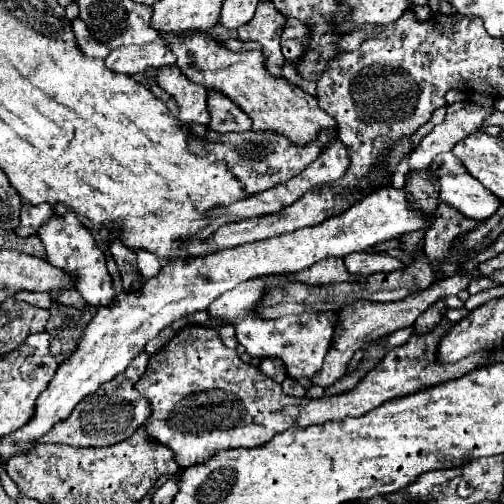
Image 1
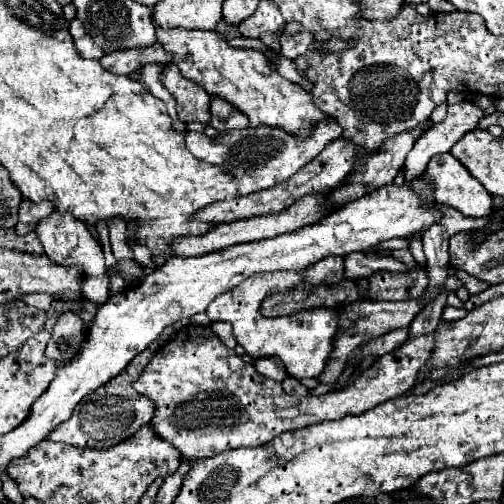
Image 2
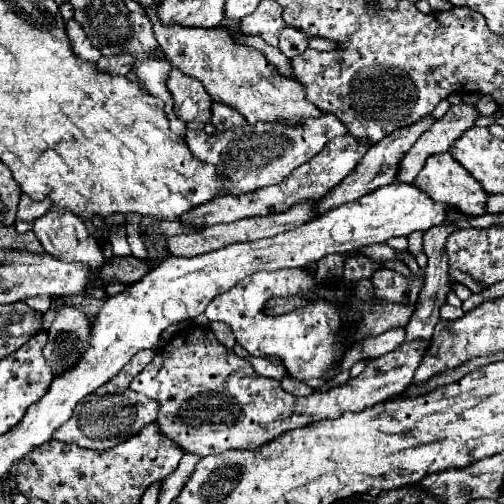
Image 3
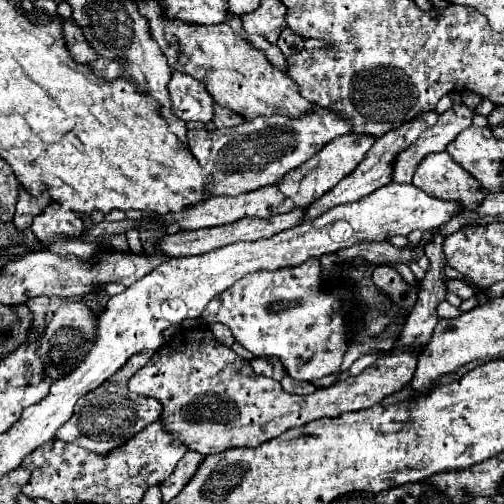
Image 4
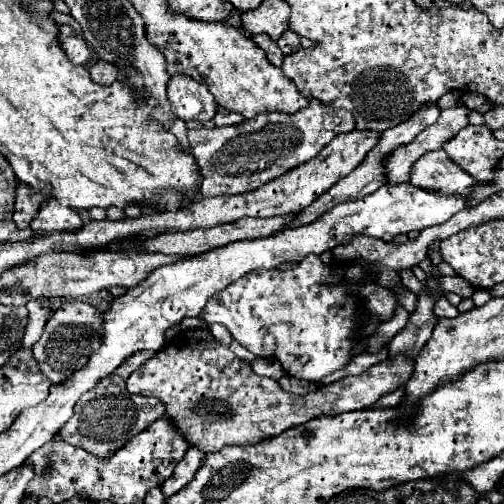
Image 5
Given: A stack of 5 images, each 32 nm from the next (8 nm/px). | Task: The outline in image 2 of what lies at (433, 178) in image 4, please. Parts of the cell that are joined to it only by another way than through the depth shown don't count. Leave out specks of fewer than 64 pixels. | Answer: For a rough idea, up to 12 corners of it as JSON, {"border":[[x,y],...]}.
{"border":[[450,152],[422,178],[438,204],[472,218],[494,212],[486,192]]}

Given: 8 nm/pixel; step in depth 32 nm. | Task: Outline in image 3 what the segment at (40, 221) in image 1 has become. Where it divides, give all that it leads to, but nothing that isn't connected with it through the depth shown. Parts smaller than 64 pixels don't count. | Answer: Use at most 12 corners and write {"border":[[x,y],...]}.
{"border":[[26,194],[18,204],[16,232],[32,224],[52,208],[52,200],[32,200]]}

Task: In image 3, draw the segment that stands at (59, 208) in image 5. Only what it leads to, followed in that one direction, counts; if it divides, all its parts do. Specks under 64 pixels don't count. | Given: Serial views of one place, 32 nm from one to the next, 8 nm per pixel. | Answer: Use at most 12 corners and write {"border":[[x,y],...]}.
{"border":[[56,206],[34,222],[44,250],[100,268],[104,254],[76,214]]}

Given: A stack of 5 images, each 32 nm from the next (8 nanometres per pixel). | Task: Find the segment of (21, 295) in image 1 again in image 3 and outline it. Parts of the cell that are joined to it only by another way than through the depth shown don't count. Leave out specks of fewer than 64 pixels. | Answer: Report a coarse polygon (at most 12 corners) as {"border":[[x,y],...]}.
{"border":[[30,296],[24,302],[42,314],[50,308],[48,296]]}

